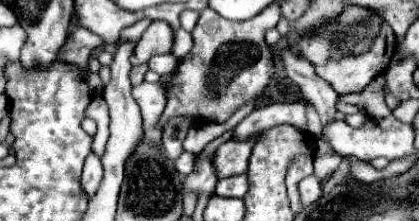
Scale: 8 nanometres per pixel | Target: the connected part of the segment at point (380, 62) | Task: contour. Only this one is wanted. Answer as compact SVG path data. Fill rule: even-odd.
M383 23L379 37L371 49L363 55L347 55L341 61L329 61L327 65L315 67L317 75L333 85L339 95L363 91L371 79L383 73L395 53L395 33L389 23ZM387 35L389 35L389 59L387 59Z

